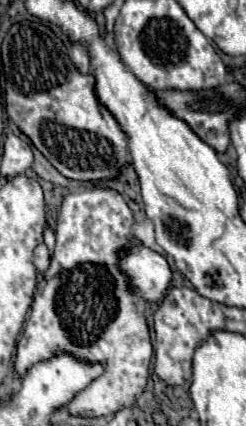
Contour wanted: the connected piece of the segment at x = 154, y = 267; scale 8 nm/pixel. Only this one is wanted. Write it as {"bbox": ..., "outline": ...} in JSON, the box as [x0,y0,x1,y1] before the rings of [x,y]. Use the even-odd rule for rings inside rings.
{"bbox":[121,244,171,302],"outline":[[[141,244],[133,246],[121,258],[121,268],[131,278],[135,292],[143,294],[149,302],[163,298],[171,284],[171,268],[167,260]]]}

